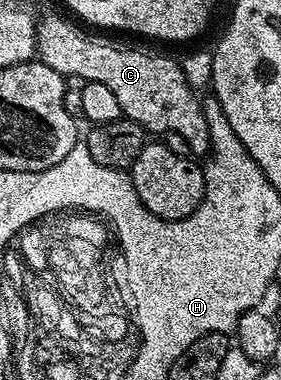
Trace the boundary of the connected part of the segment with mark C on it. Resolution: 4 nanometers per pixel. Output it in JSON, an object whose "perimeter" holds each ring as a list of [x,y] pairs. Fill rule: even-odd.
{"perimeter":[[[66,17],[41,18],[36,53],[42,62],[61,77],[79,77],[82,83],[104,83],[104,87],[110,88],[112,95],[116,95],[120,102],[123,118],[135,121],[147,134],[179,132],[190,144],[190,152],[195,158],[202,159],[209,154],[210,128],[206,122],[205,108],[200,107],[200,101],[198,105],[199,94],[189,85],[177,60],[174,62],[162,53],[149,53],[134,45],[114,45],[110,38],[113,36],[87,31],[81,24]]]}

